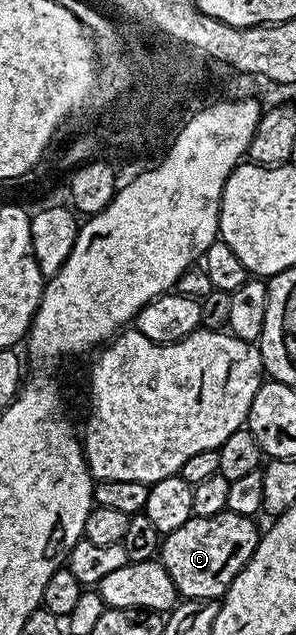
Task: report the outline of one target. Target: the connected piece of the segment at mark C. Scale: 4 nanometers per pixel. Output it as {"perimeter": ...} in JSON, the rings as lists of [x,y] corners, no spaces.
{"perimeter":[[[226,511],[212,517],[192,515],[177,531],[161,541],[161,560],[180,598],[210,601],[222,598],[237,575],[249,563],[261,536],[256,522],[245,515]]]}

